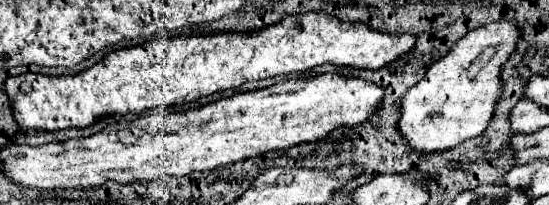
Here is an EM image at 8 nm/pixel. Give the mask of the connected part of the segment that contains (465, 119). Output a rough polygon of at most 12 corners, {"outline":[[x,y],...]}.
{"outline":[[477,27],[405,93],[399,131],[445,151],[489,127],[521,35]]}

